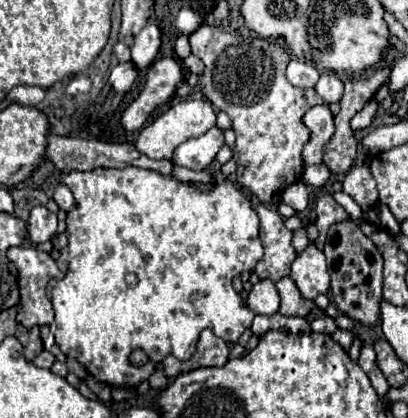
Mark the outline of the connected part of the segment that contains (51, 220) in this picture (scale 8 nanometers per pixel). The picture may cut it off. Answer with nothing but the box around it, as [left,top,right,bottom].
[28,207,58,245]

